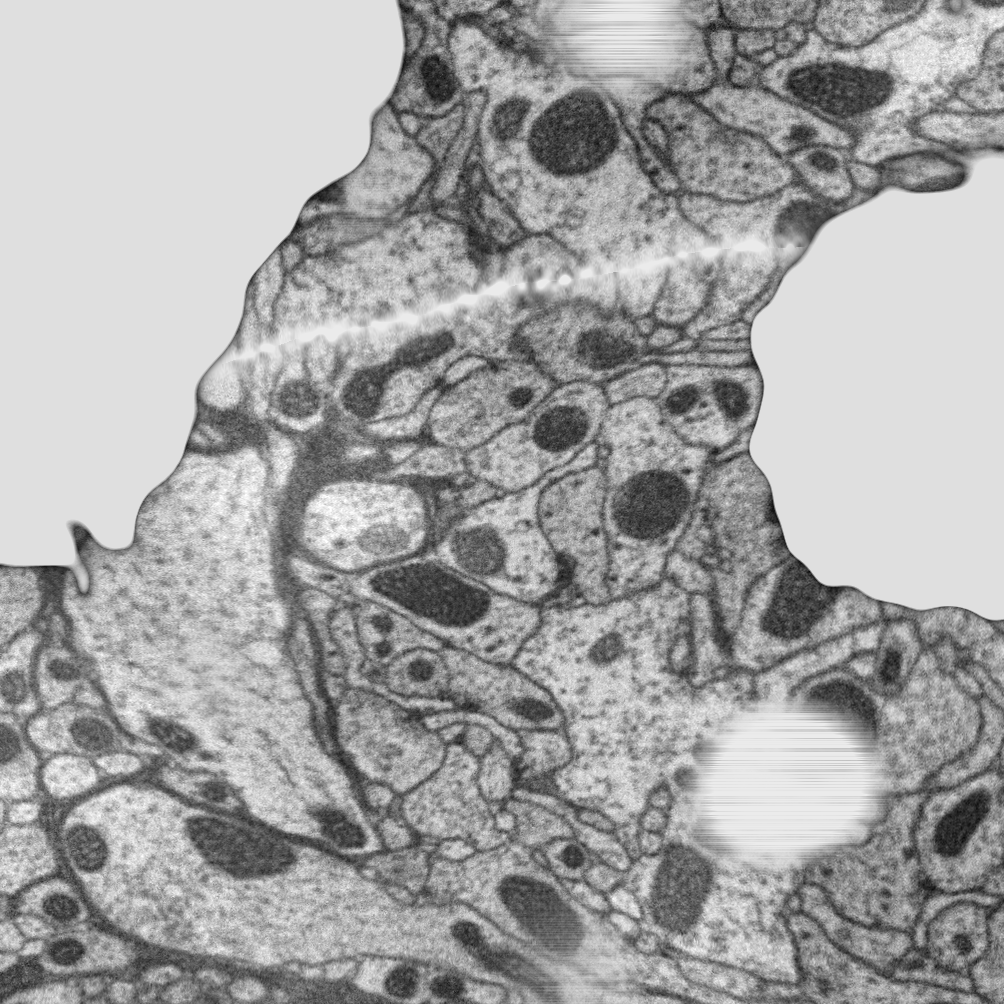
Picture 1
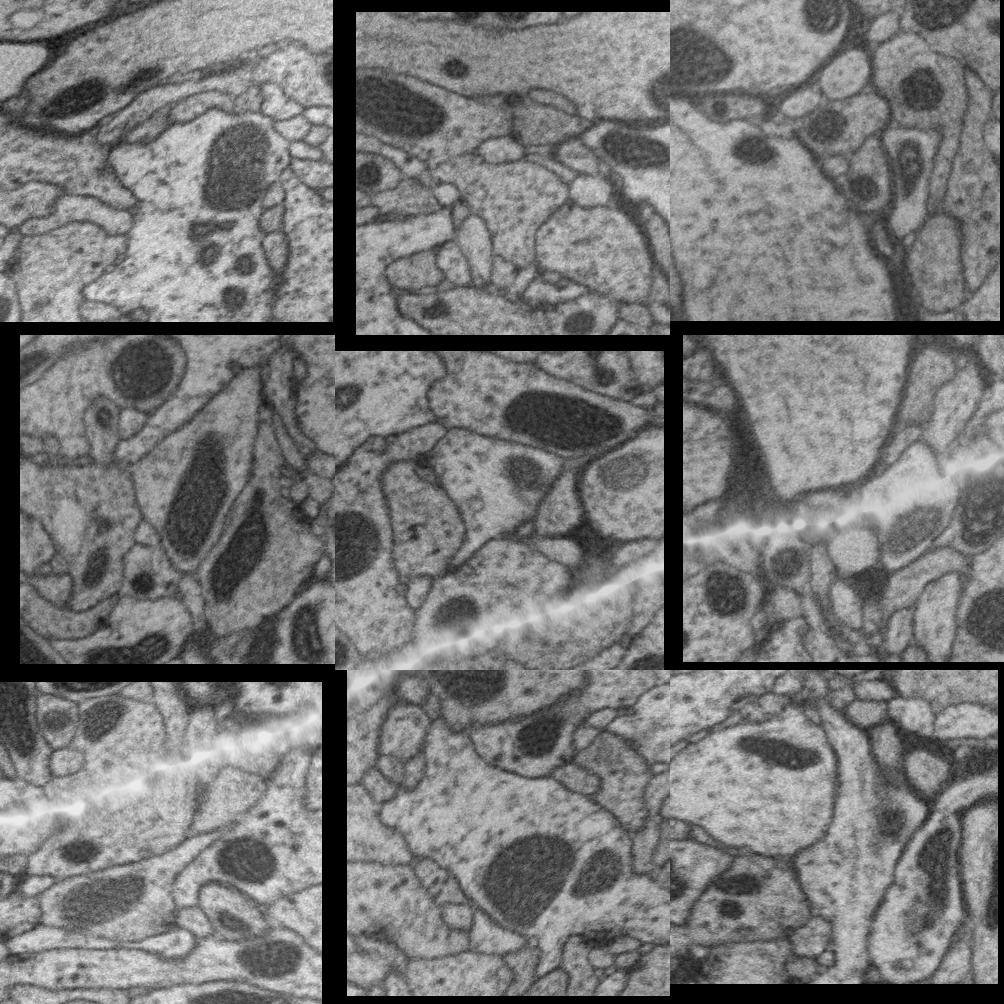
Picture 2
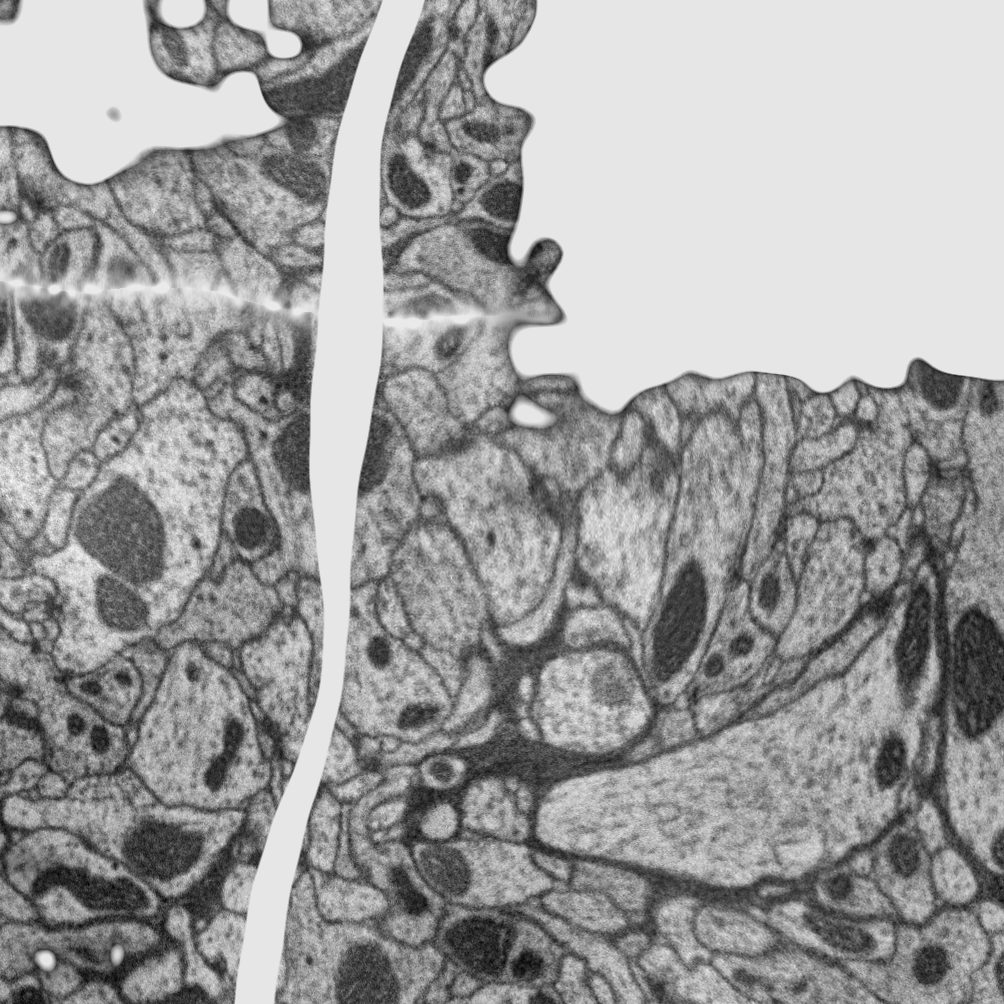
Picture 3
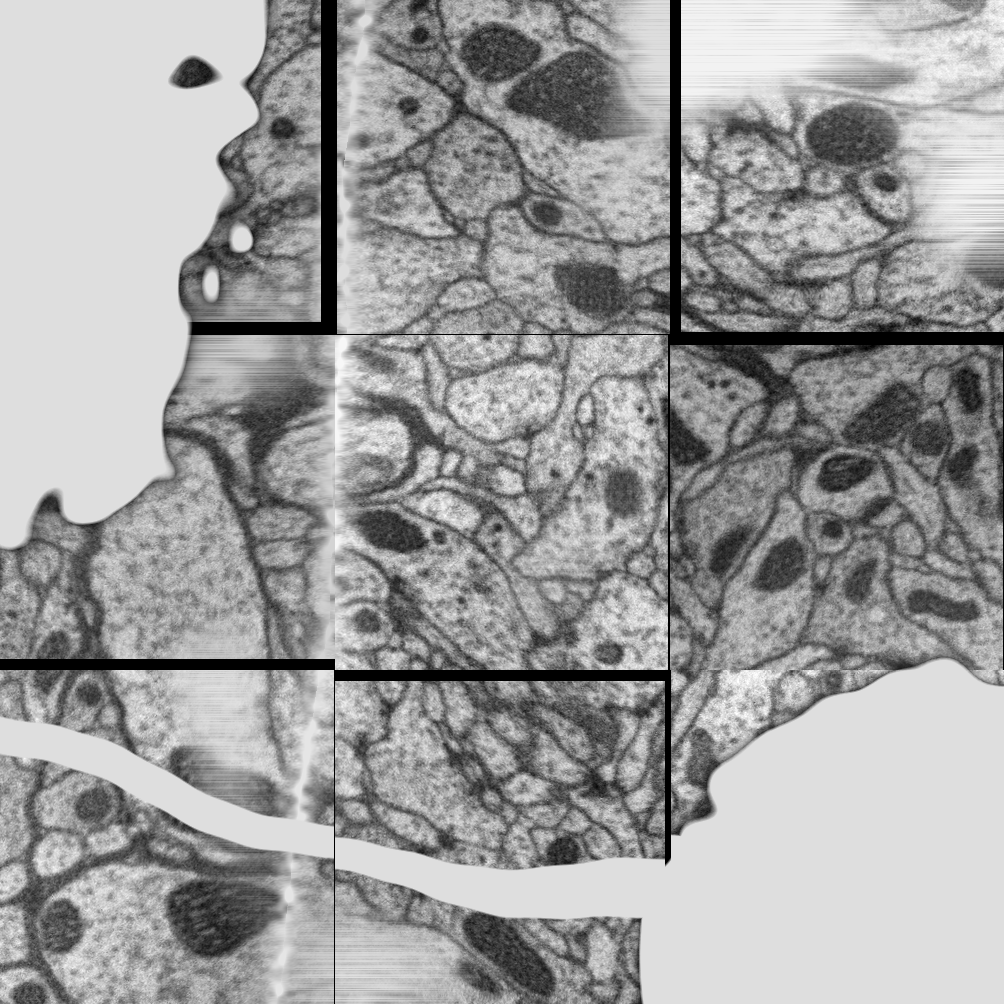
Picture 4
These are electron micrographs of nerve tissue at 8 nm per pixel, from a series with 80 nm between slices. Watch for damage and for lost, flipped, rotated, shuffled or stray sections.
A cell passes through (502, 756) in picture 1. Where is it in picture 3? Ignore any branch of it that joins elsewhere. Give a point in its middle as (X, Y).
(806, 453)

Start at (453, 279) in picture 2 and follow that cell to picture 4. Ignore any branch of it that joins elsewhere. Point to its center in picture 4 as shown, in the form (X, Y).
(498, 756)

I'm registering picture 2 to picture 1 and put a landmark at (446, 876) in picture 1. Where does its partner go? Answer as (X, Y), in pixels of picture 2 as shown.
(493, 121)

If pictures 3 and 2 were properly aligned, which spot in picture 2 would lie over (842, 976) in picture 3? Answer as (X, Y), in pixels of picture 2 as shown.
(950, 178)

